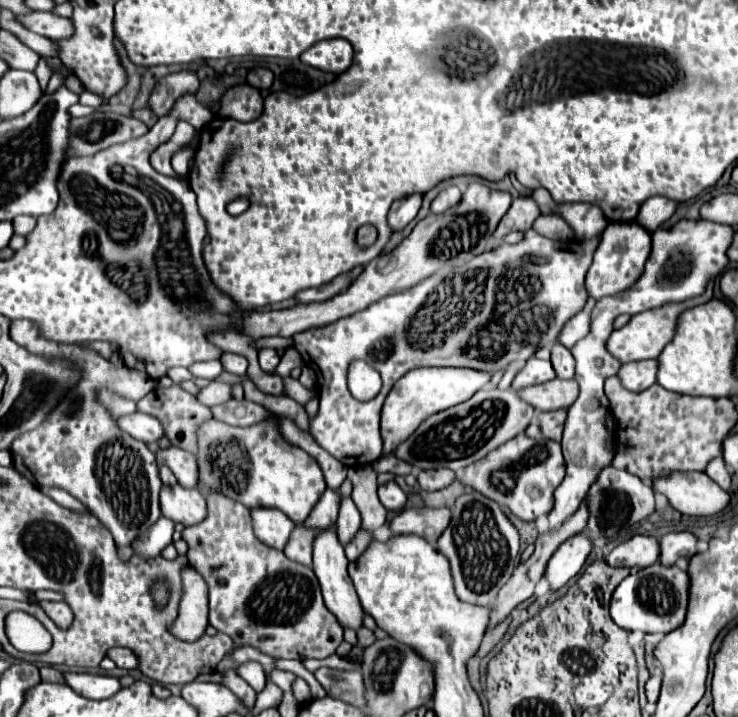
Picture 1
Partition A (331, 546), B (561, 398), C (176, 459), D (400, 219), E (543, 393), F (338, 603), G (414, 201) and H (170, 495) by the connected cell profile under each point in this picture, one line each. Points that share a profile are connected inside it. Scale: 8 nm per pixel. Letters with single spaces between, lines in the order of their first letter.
A F
B E
C
D G
H

